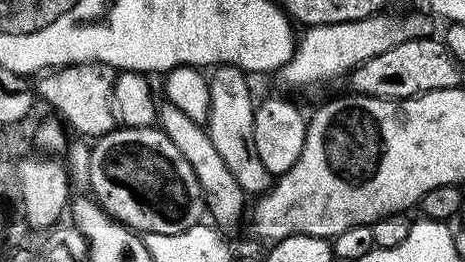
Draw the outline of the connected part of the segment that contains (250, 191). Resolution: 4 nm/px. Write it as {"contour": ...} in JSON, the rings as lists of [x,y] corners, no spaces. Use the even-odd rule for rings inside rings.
{"contour":[[[219,65],[209,72],[210,80],[210,112],[205,121],[205,129],[210,135],[212,145],[216,145],[216,153],[220,153],[224,165],[228,165],[232,177],[236,177],[236,185],[245,191],[247,196],[258,197],[270,190],[272,176],[264,169],[264,161],[260,161],[260,153],[254,148],[254,108],[256,99],[250,96],[250,87],[246,84],[247,72],[241,67]]]}

